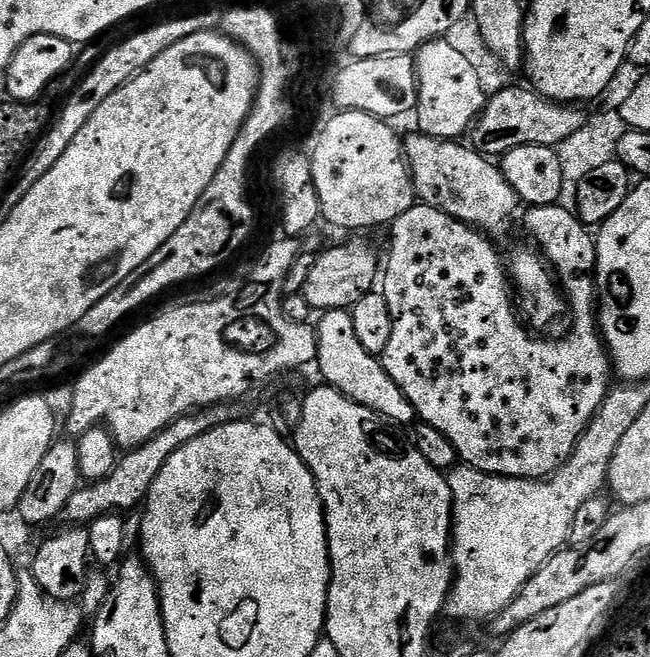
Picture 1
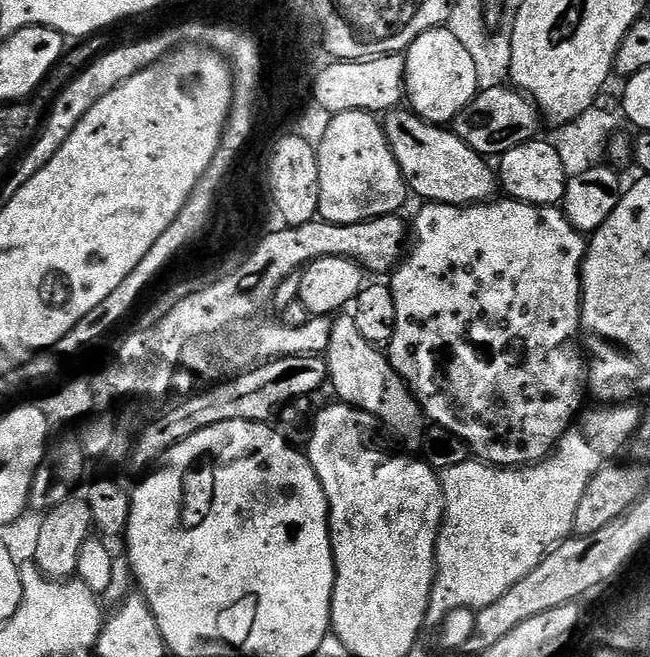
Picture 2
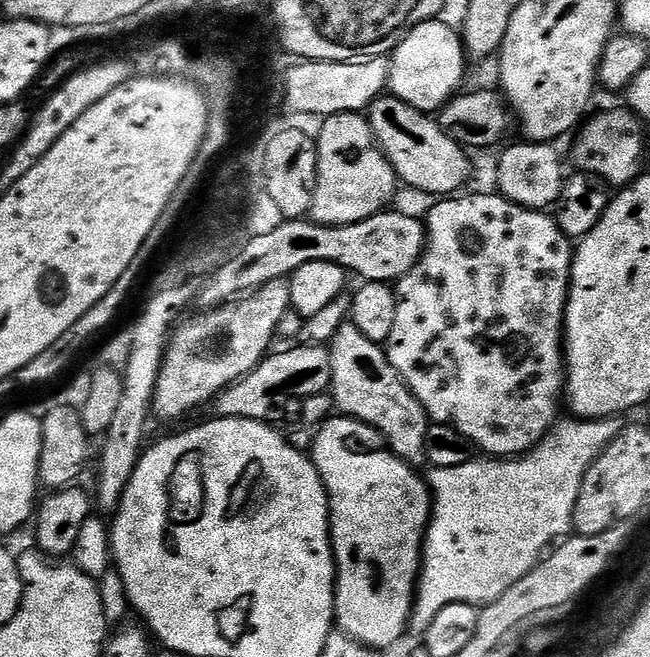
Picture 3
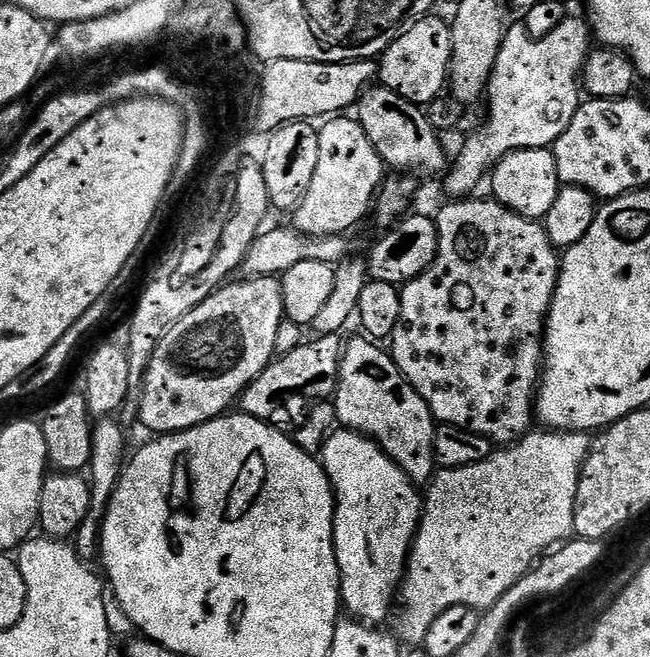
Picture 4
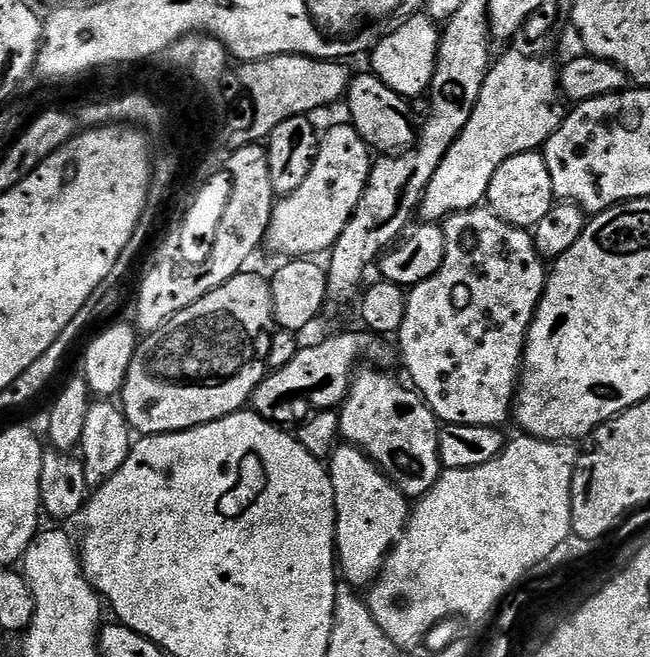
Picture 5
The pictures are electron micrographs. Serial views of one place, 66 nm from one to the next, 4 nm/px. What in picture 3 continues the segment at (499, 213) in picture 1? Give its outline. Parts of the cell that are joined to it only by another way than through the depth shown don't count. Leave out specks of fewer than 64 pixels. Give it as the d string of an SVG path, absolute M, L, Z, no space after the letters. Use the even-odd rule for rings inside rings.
M385 94L367 109L366 119L372 127L372 139L403 183L405 180L410 187L431 198L448 198L463 189L460 187L467 182L472 164L464 157L466 152L462 145L452 140L429 113L418 111L394 95Z

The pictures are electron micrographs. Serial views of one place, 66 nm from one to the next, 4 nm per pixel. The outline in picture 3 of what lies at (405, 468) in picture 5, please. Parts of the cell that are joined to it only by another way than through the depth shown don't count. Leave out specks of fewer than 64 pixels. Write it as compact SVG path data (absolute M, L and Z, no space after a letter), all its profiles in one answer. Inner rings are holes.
M345 322L330 343L332 386L330 395L336 401L336 412L361 420L383 434L392 453L413 466L428 464L426 438L430 421L416 395L394 370L383 347L370 342L350 322Z

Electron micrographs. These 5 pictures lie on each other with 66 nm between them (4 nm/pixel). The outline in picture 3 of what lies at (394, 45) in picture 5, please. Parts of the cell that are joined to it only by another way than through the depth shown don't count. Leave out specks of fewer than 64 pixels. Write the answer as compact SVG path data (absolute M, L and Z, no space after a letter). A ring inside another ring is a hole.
M443 19L427 20L410 34L390 53L388 60L388 87L387 91L398 97L402 102L414 106L420 112L436 114L454 96L461 91L460 83L464 80L464 60L466 61L466 49L459 31L456 32L448 24L443 24Z

